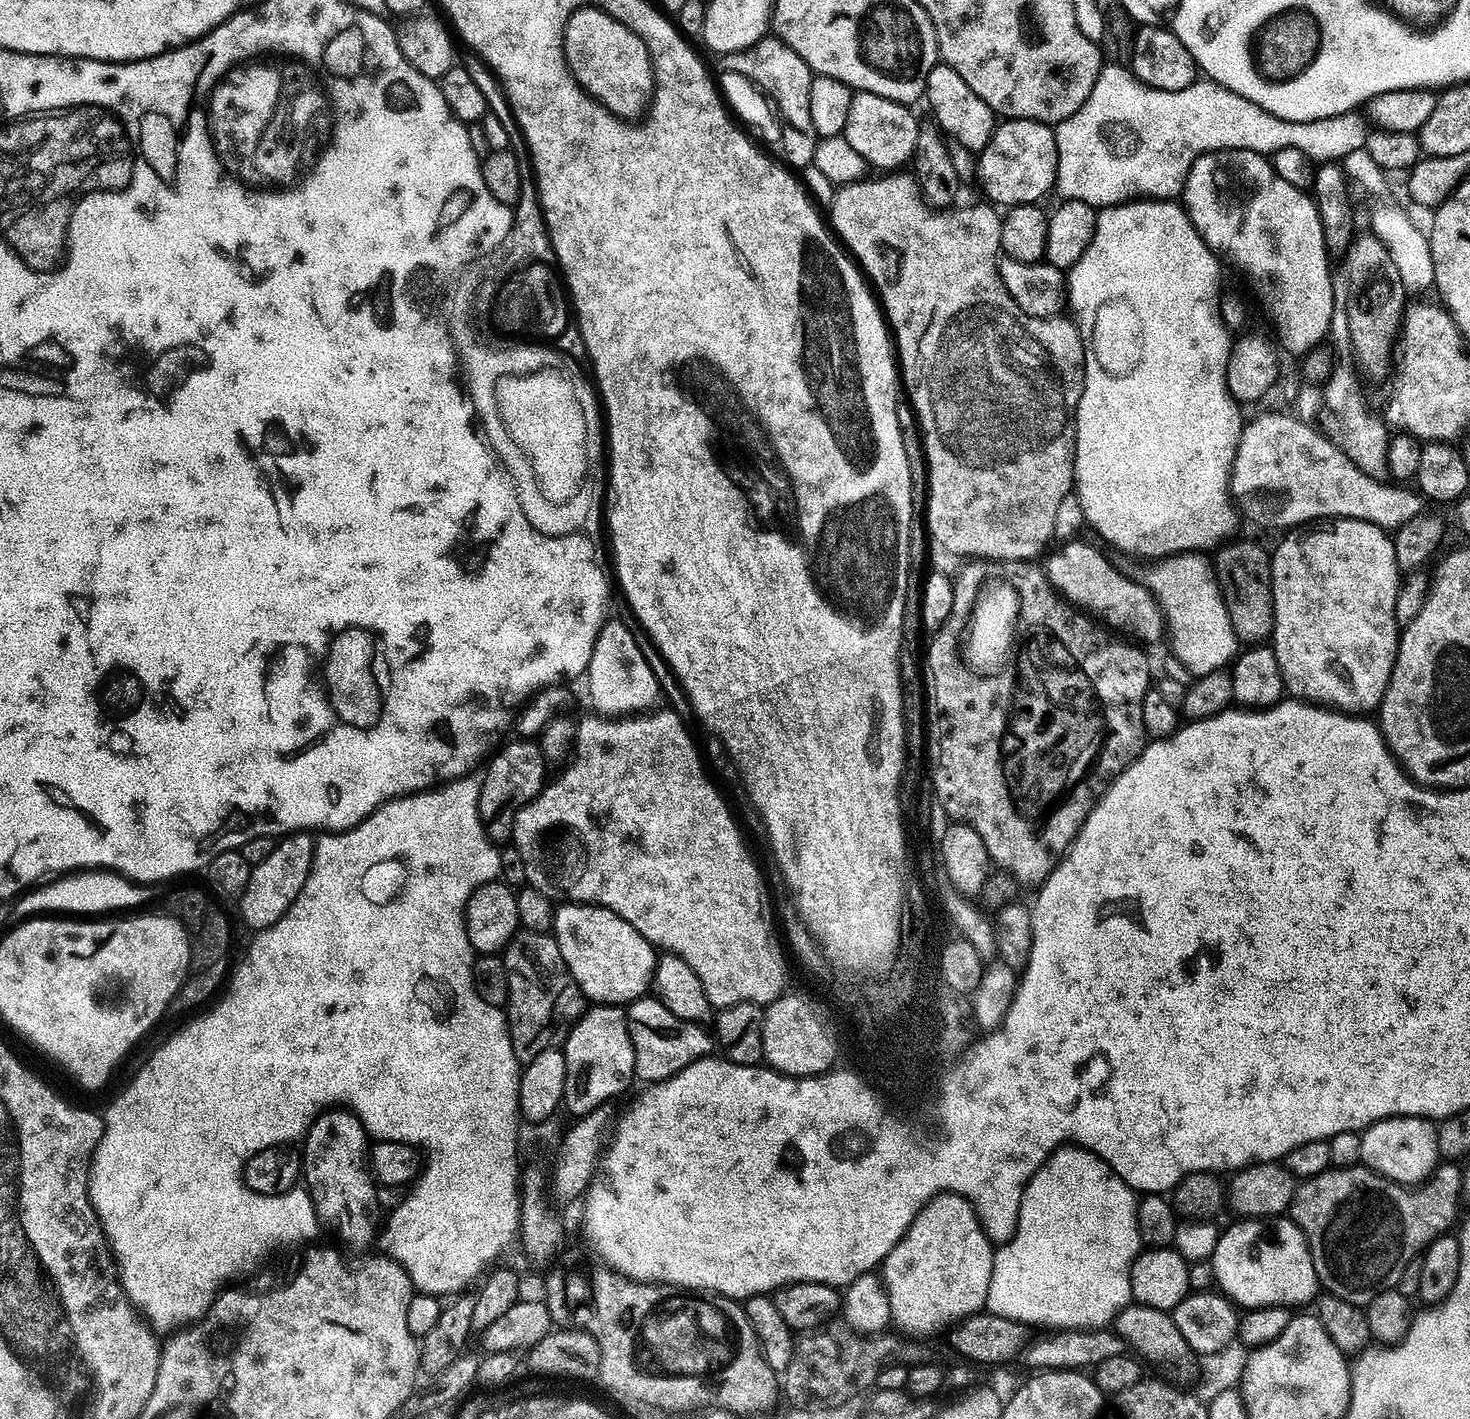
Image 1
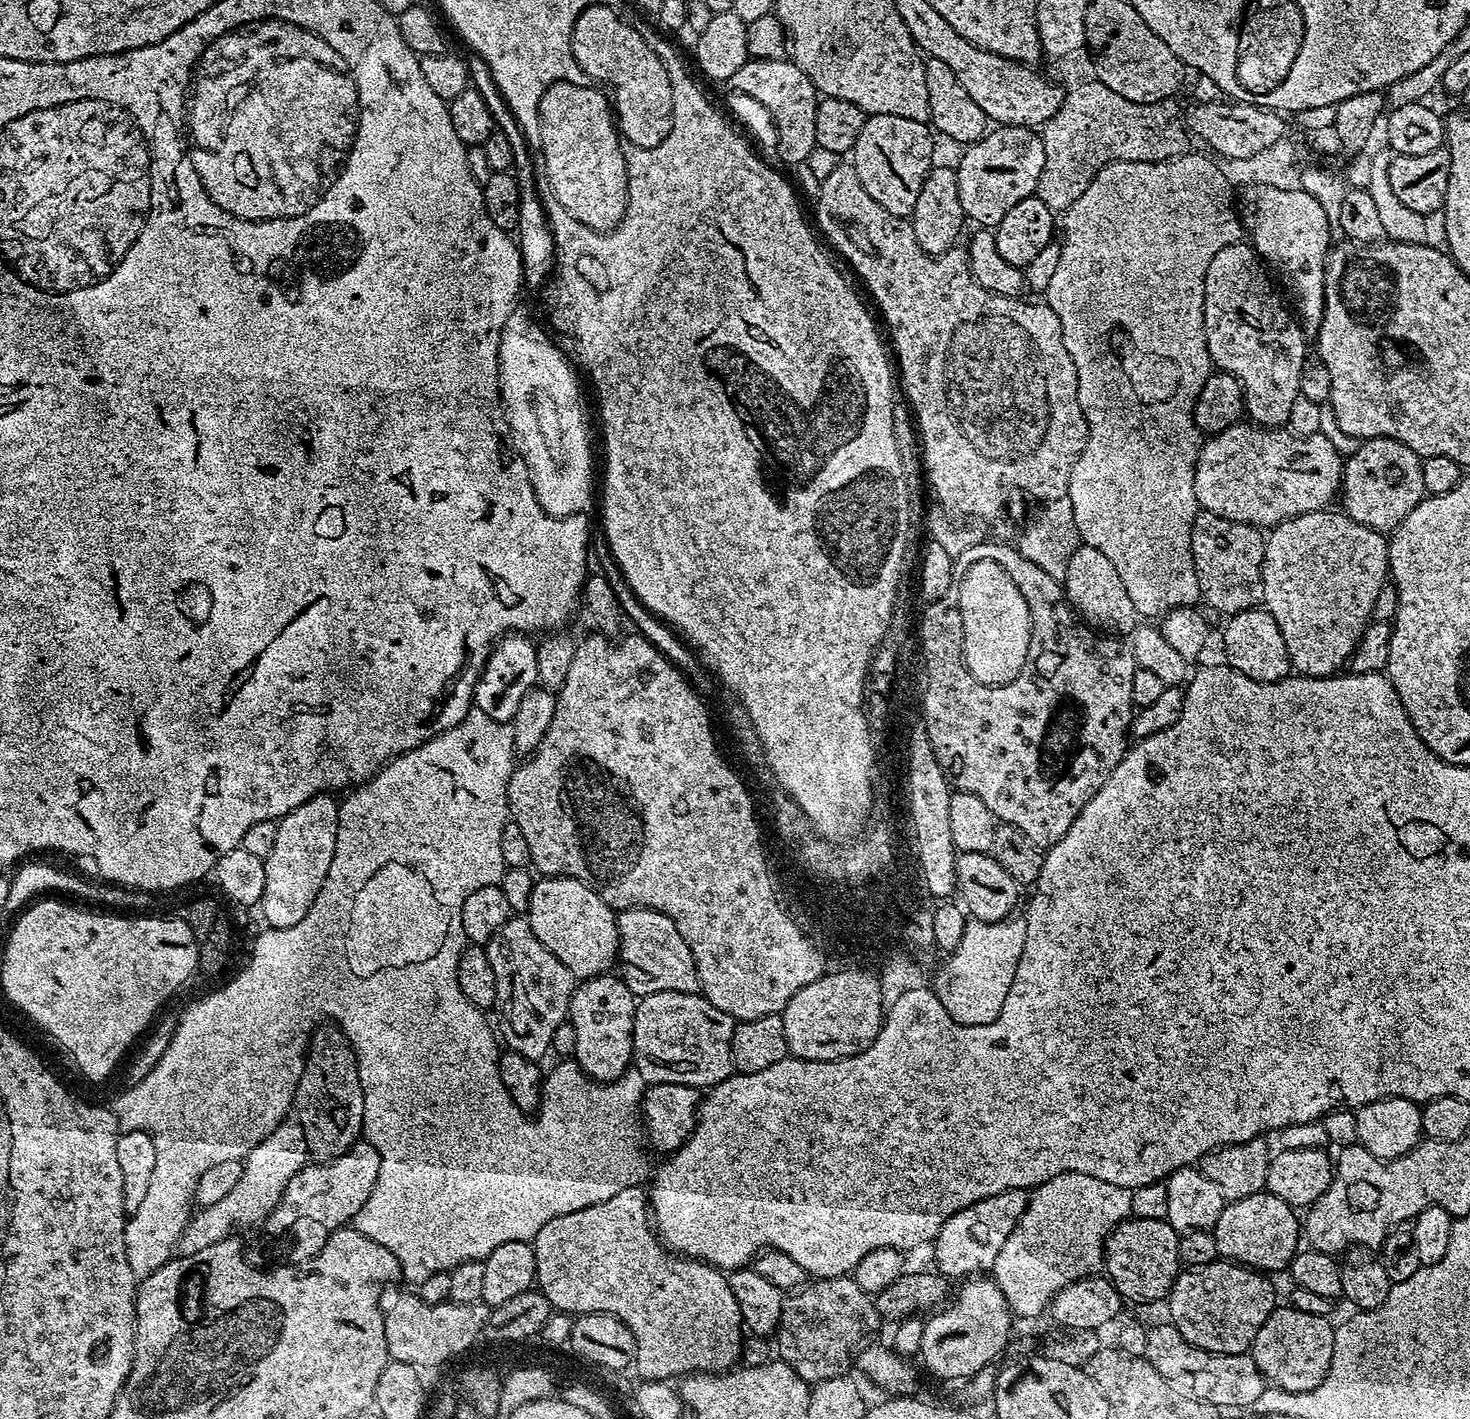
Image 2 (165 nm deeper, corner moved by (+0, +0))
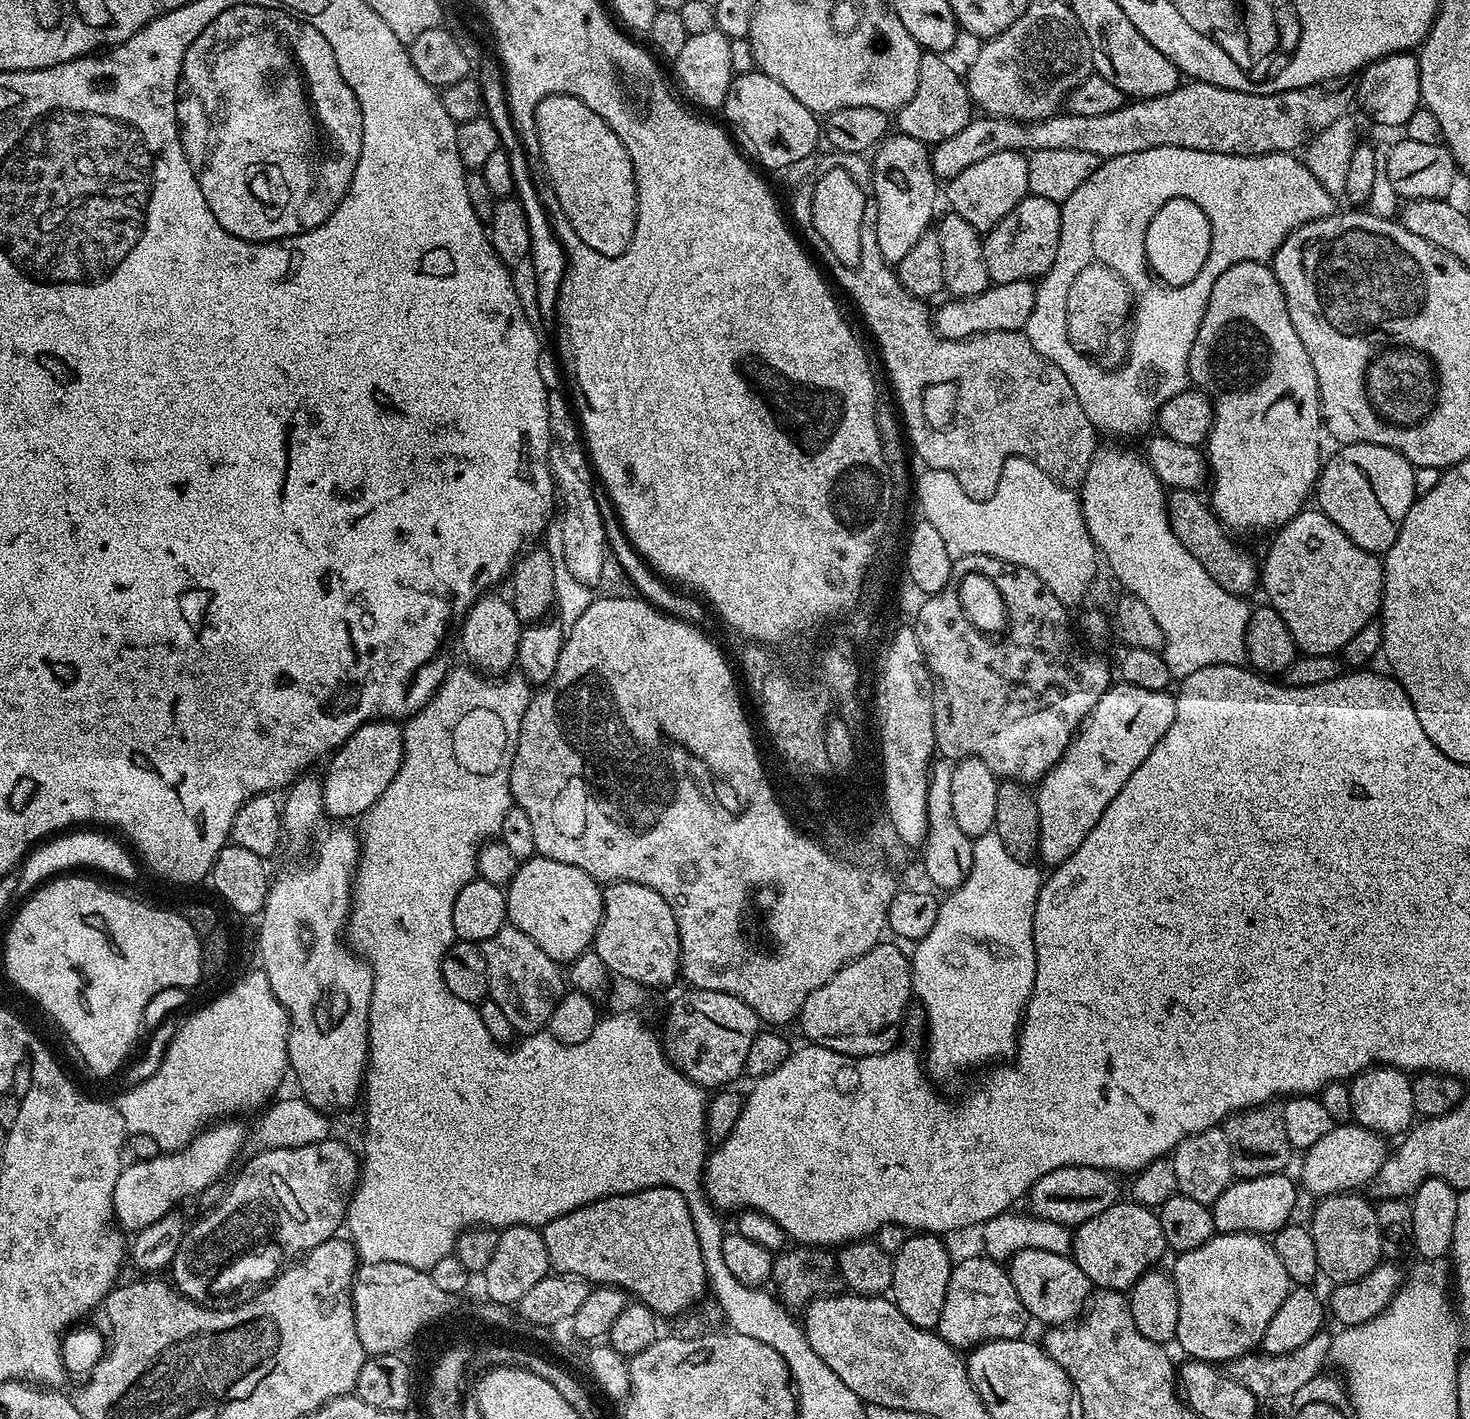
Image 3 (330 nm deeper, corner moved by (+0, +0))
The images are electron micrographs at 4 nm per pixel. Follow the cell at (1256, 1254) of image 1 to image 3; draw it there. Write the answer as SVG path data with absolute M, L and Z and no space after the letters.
M1275 1172L1269 1176L1259 1176L1249 1180L1233 1179L1226 1191L1210 1205L1217 1233L1273 1234L1279 1231L1293 1219L1292 1211L1296 1208L1296 1192L1298 1193L1297 1181L1293 1177L1291 1180L1288 1174Z

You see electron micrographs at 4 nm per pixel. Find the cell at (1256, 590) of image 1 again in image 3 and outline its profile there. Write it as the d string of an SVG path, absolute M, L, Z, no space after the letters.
M1174 488L1167 493L1168 521L1182 546L1202 562L1202 566L1231 596L1247 597L1248 592L1257 591L1258 564L1252 561L1252 556L1244 548L1239 548L1230 535L1229 529L1224 527L1215 512L1212 511L1209 501L1200 497L1199 491L1190 488Z

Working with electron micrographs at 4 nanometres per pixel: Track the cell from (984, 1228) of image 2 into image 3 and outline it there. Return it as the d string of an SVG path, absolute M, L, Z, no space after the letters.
M1075 1164L1055 1168L1050 1174L1038 1178L1026 1192L1027 1211L1041 1220L1053 1220L1056 1224L1078 1226L1106 1210L1121 1199L1120 1184L1115 1175L1102 1168L1087 1168Z

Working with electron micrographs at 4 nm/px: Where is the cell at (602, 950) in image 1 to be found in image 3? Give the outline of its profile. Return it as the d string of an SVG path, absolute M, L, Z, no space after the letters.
M537 854L517 867L514 878L506 886L506 899L507 919L511 927L520 928L522 934L534 938L534 942L538 942L538 946L546 950L550 959L557 962L571 962L593 947L596 931L604 913L604 893L595 878L578 870L578 866L570 866L566 862L554 862Z

